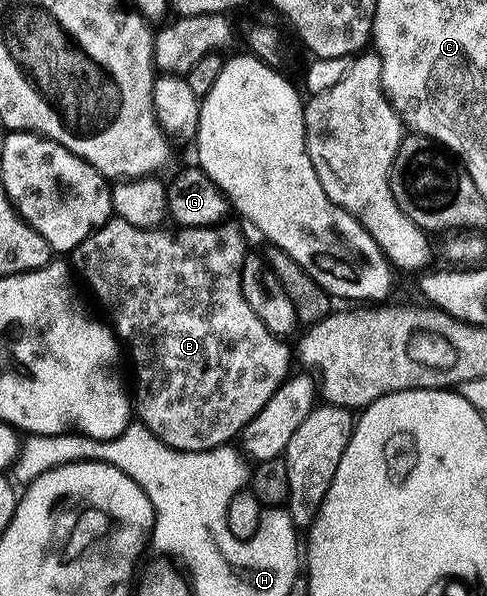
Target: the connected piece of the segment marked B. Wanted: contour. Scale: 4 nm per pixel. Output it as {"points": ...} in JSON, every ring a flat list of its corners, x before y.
{"points":[[111,218,105,226,102,227,98,232,91,234,84,243,79,246,77,250,72,254,72,268,75,273,78,272,82,275,82,280,87,284,88,287,94,291,94,296,96,299,102,303,102,308,107,312,110,317,108,317,109,323,112,325,119,341,124,345,125,351,128,353,128,356,131,356,134,359,134,384,132,388,132,396,136,401,136,416,140,421,143,428,152,430,152,434,156,434,156,438,160,442,164,442,172,450,177,452,218,452,222,450,222,447,225,444,230,444,241,437,242,431,247,428,253,420,260,414,260,410,264,410,264,406,268,406,268,402,272,402,272,398,276,394,276,390,280,390,280,386,286,383,287,380,291,379,292,371,290,372,290,367,293,364,296,364,296,356,292,351,291,345,290,348,285,339,276,334,272,334,272,330,268,330,268,326,264,326,264,322,260,322,260,318,256,318,255,311,252,310,252,306,248,306,248,298,244,298,244,286,242,285,242,271,246,265,246,257,248,255,248,249,246,249,246,236,237,228,233,222,227,222,224,224,217,224,214,228,184,228,181,230,173,230,174,232,166,232,162,228,137,228,132,226,132,222,124,222,117,218]]}

